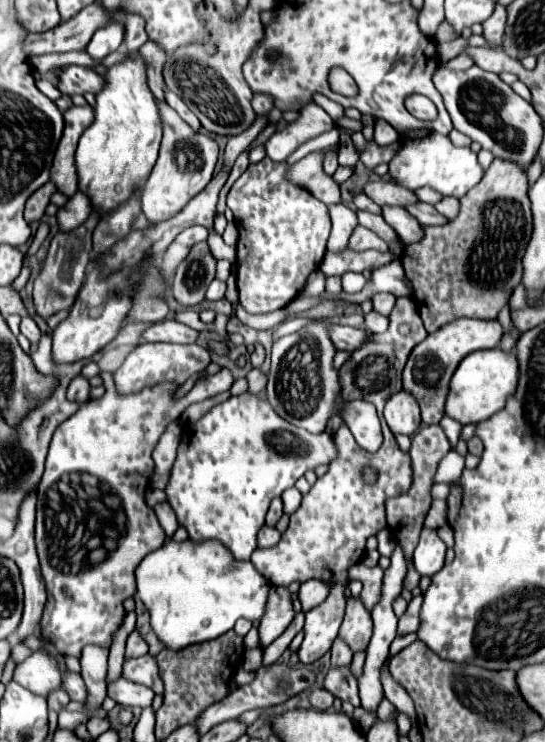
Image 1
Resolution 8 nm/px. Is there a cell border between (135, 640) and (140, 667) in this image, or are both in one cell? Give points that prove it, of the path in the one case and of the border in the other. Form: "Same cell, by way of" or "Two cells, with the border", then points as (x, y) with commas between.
Two cells, with the border (124, 661), (140, 658), (141, 656), (145, 656), (145, 654), (148, 653)

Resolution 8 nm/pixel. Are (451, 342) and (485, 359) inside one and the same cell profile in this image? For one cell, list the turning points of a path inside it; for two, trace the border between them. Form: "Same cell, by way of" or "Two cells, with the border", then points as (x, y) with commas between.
Two cells, with the border (446, 415), (445, 404), (449, 395), (451, 378), (455, 374), (455, 370), (457, 370), (461, 360), (477, 350), (499, 347)

